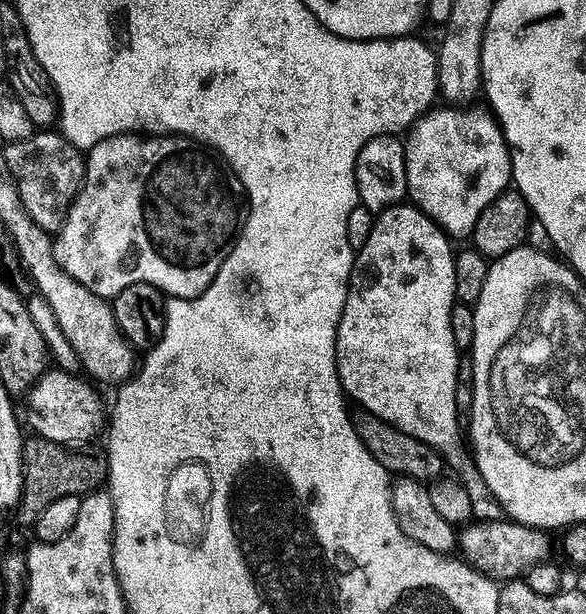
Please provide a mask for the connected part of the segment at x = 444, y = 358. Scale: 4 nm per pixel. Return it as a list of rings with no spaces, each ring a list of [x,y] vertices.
[[[412,204],[389,206],[374,217],[371,236],[367,236],[367,244],[363,244],[363,248],[356,251],[353,260],[353,271],[349,273],[349,291],[347,292],[347,300],[343,304],[343,312],[337,329],[337,375],[341,381],[342,391],[352,401],[354,398],[357,401],[356,405],[360,409],[370,410],[375,416],[387,420],[387,424],[407,432],[407,436],[415,436],[415,440],[423,440],[423,444],[427,444],[441,455],[442,459],[447,463],[448,469],[450,466],[453,469],[450,471],[460,478],[462,484],[467,488],[467,492],[471,496],[471,512],[476,521],[499,522],[506,517],[505,509],[501,507],[501,502],[493,495],[491,488],[487,488],[487,480],[483,480],[483,472],[479,472],[472,453],[467,449],[466,439],[459,428],[456,427],[455,390],[459,351],[455,340],[452,338],[451,330],[451,314],[455,303],[455,264],[453,263],[455,250],[454,247],[451,248],[449,245],[451,245],[451,242],[445,231],[436,222],[432,222],[422,210],[418,210]]]

